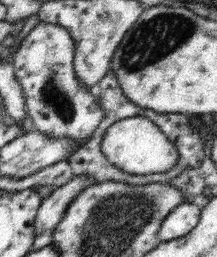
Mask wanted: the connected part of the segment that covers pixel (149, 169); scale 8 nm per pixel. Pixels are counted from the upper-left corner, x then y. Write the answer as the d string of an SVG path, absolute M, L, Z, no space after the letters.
M131 117L114 122L104 130L101 138L101 151L121 171L135 176L165 173L179 160L179 153L172 142L161 132L155 123L143 117Z

